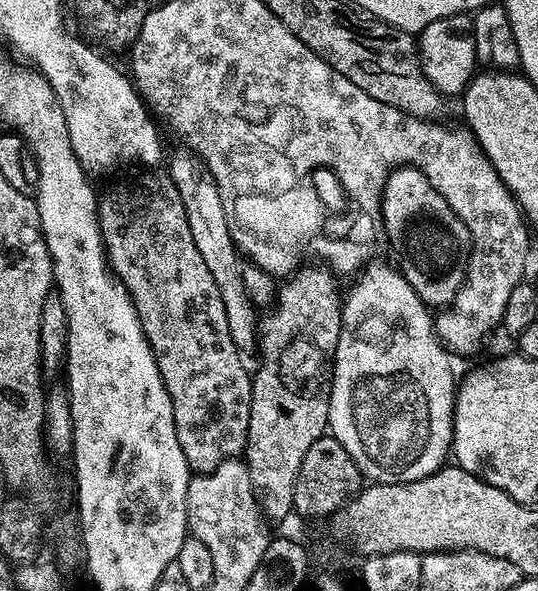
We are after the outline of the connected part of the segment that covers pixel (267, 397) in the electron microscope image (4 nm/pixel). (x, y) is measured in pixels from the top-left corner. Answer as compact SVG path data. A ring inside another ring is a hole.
M305 264L293 271L280 283L277 300L260 315L257 323L257 350L261 363L252 371L251 416L247 428L247 440L243 461L249 470L253 491L261 512L274 523L281 522L294 513L293 485L299 476L303 456L311 444L326 433L329 425L329 401L331 400L331 355L339 344L341 331L342 291L337 291L338 279L324 264Z

